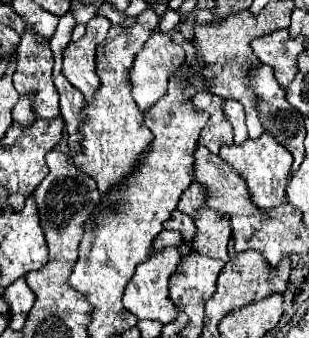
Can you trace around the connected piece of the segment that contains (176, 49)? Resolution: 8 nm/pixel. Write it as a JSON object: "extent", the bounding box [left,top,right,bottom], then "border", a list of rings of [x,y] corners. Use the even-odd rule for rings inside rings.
{"extent":[130,31,184,111],"border":[[[154,31],[150,35],[150,39],[144,43],[144,49],[136,55],[134,59],[134,67],[130,71],[130,81],[132,81],[132,95],[134,95],[134,101],[136,105],[146,111],[154,105],[156,99],[160,99],[164,93],[166,93],[166,85],[168,85],[168,79],[170,75],[184,65],[184,49],[180,45],[174,45],[170,35],[168,33],[160,33],[160,31]]]}

